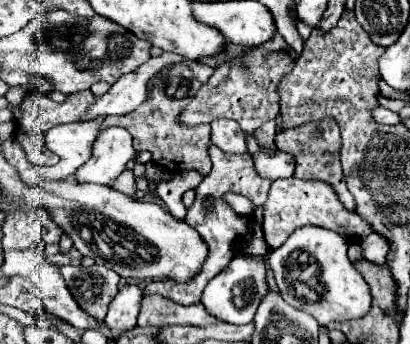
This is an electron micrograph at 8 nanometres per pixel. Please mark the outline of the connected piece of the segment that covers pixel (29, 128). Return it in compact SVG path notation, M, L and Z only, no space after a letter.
M84 91L84 93L72 93L68 95L68 99L64 103L52 103L46 95L32 95L26 93L24 103L22 103L22 119L18 121L18 131L16 131L16 139L20 141L20 145L24 147L26 159L37 166L53 166L58 163L60 158L46 147L44 141L44 133L48 133L50 127L58 125L58 123L72 123L76 119L80 119L80 113L84 113L84 109L88 109L88 105L92 105L92 101L96 101L96 97L92 95L92 91Z

